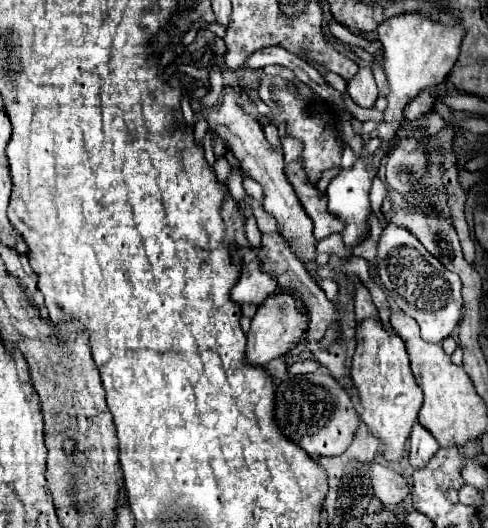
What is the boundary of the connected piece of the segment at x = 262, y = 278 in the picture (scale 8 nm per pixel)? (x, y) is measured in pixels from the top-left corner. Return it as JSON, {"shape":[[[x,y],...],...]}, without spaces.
{"shape":[[[253,260],[241,270],[241,276],[231,290],[231,300],[235,304],[261,306],[265,298],[269,298],[275,292],[275,288],[277,288],[277,282],[269,274],[261,272],[259,260]]]}

